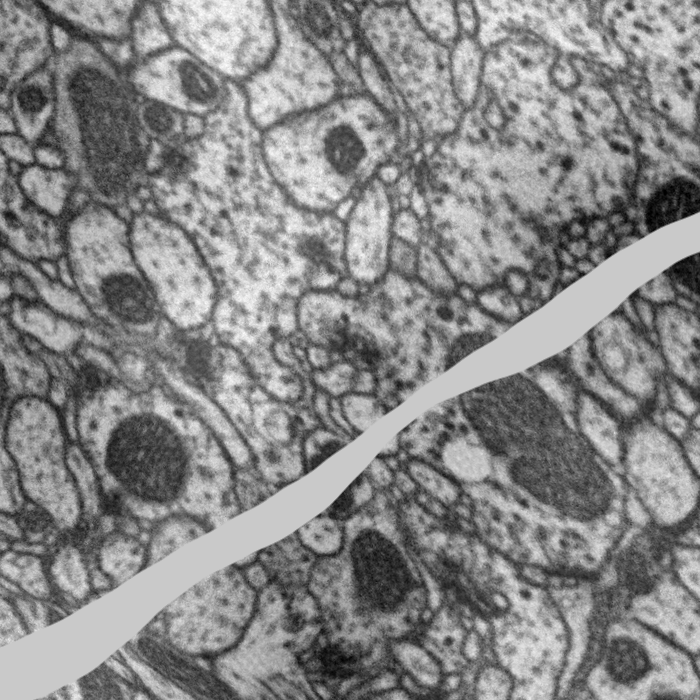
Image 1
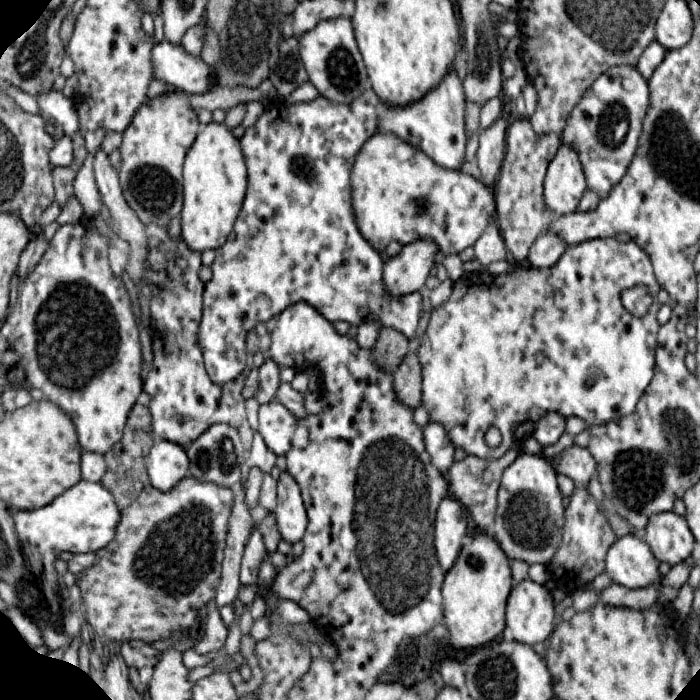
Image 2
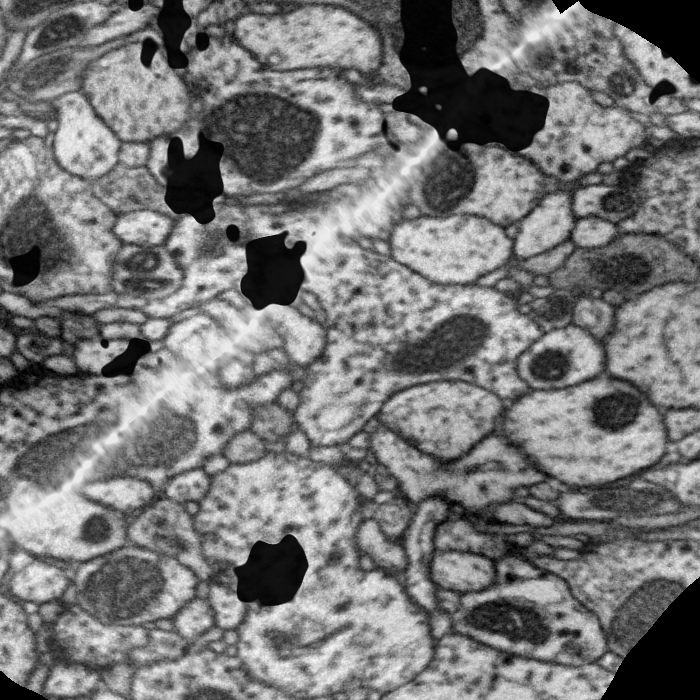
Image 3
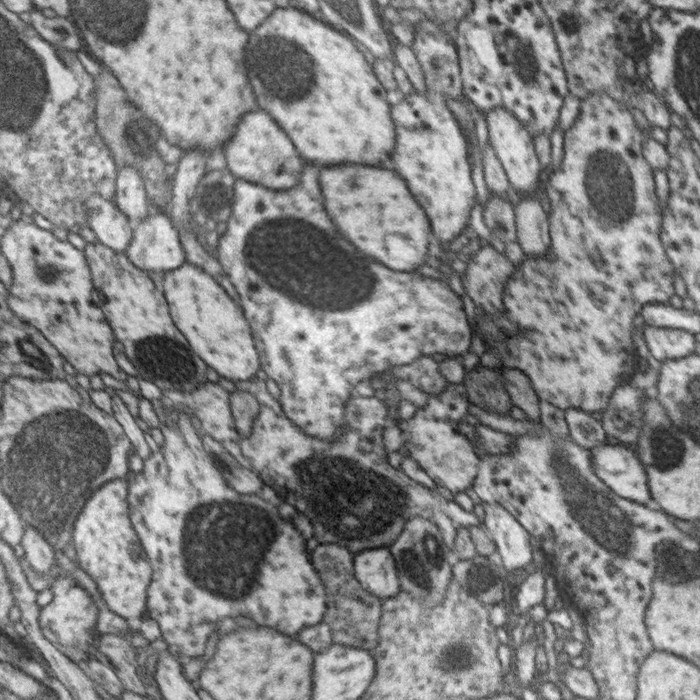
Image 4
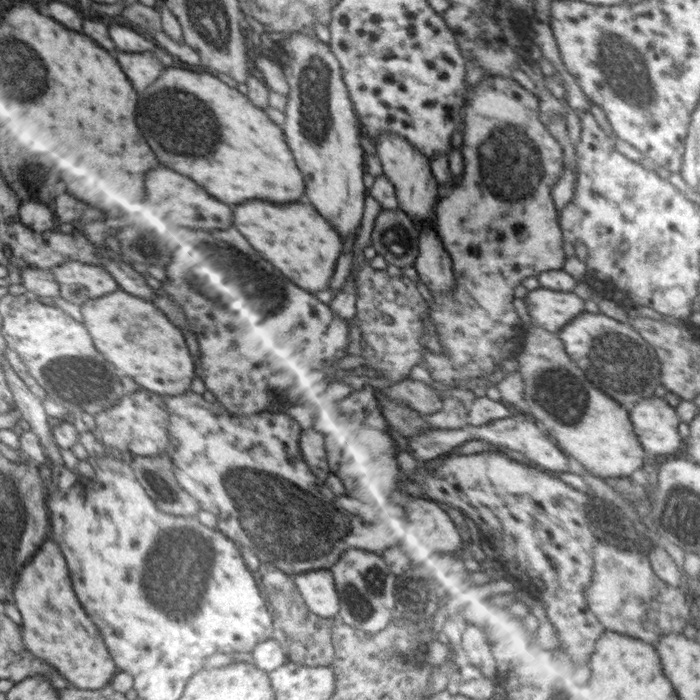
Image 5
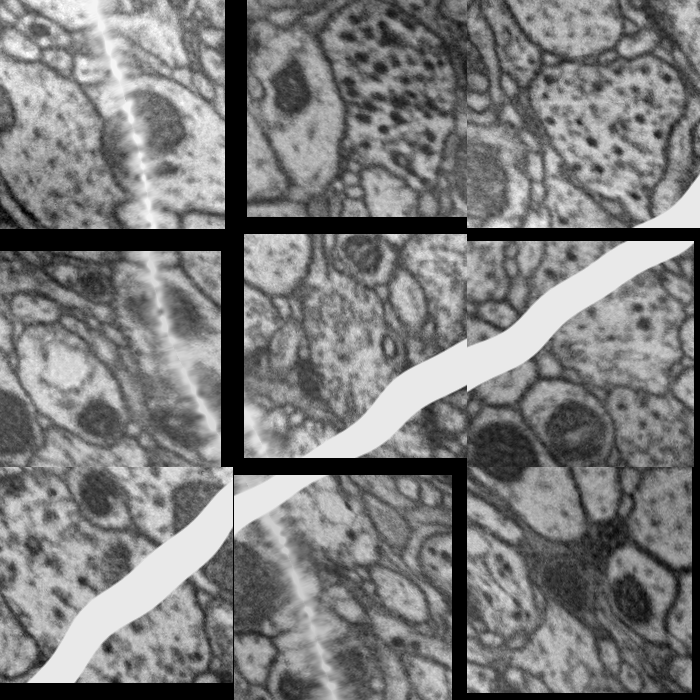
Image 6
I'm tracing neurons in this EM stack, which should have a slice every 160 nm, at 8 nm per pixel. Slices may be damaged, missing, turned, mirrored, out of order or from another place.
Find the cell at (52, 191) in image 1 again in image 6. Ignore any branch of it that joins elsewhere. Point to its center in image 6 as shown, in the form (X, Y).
(32, 308)

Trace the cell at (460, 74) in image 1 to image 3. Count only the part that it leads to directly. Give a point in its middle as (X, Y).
(389, 557)

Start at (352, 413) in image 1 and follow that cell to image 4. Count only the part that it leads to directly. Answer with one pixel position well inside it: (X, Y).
(451, 459)

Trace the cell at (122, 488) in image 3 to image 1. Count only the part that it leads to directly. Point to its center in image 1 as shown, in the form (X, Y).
(602, 430)

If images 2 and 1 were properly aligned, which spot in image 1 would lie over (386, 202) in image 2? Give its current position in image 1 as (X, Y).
(318, 167)

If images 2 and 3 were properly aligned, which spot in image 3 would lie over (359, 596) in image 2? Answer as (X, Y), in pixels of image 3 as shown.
(39, 428)

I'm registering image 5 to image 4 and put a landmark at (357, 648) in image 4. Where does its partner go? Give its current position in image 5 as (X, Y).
(304, 664)

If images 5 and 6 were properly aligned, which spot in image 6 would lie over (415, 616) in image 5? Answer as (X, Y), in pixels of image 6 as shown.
(352, 671)

